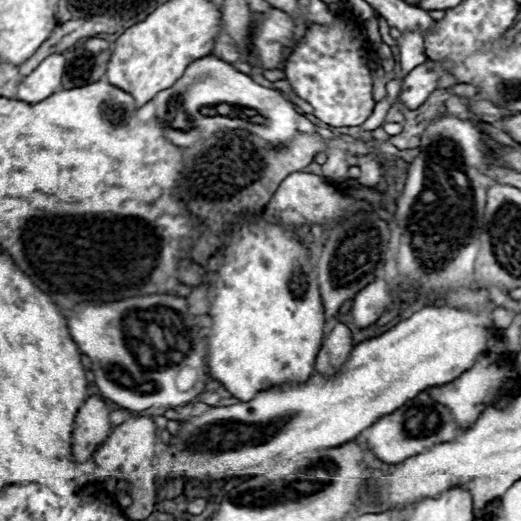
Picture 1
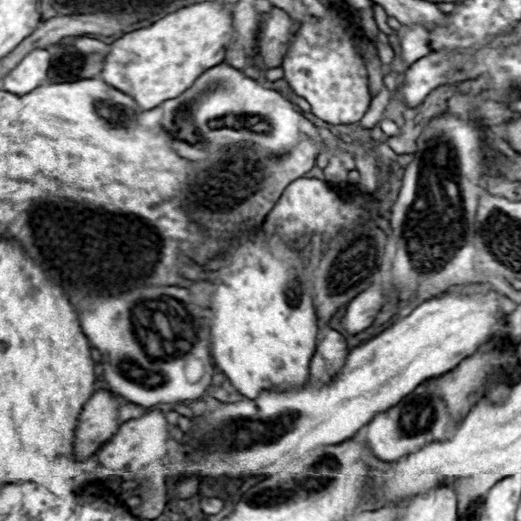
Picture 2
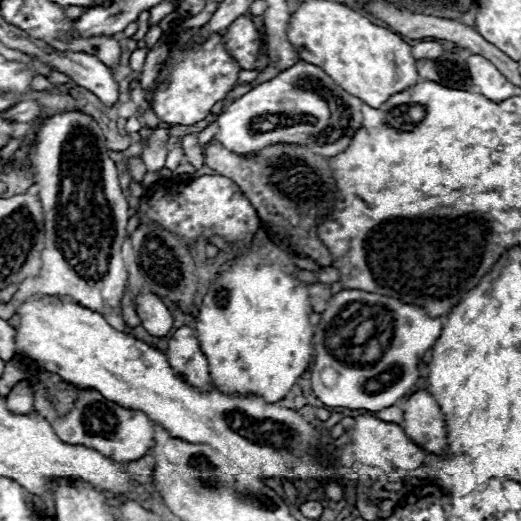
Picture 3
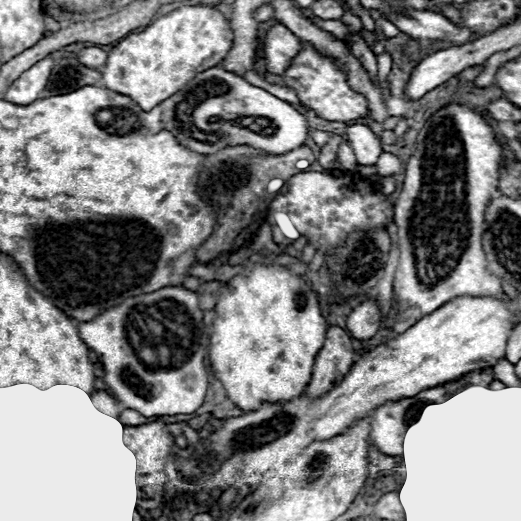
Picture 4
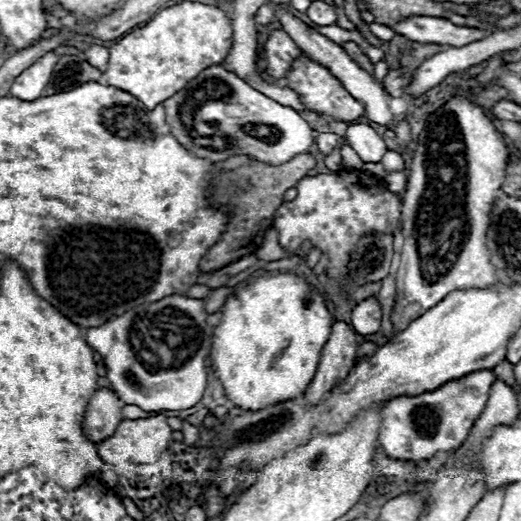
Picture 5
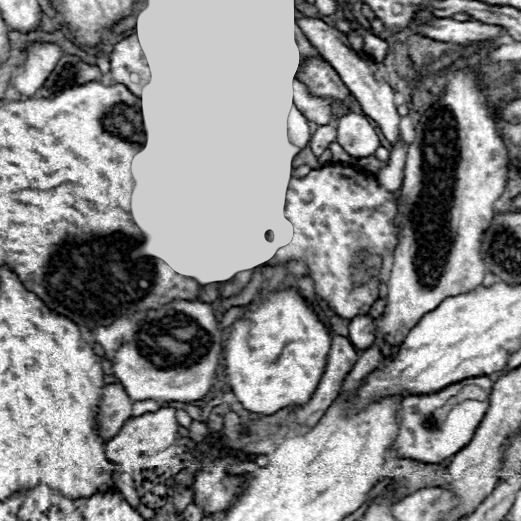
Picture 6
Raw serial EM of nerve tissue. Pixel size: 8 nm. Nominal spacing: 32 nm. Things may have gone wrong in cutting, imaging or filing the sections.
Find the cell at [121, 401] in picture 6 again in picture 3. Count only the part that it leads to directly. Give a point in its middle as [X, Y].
[423, 424]

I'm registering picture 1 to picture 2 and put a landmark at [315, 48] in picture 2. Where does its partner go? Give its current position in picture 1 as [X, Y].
[323, 57]

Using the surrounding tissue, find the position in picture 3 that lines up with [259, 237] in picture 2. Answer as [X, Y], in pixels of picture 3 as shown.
[262, 233]

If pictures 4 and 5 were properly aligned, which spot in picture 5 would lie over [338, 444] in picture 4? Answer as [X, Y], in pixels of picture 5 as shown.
[340, 444]

